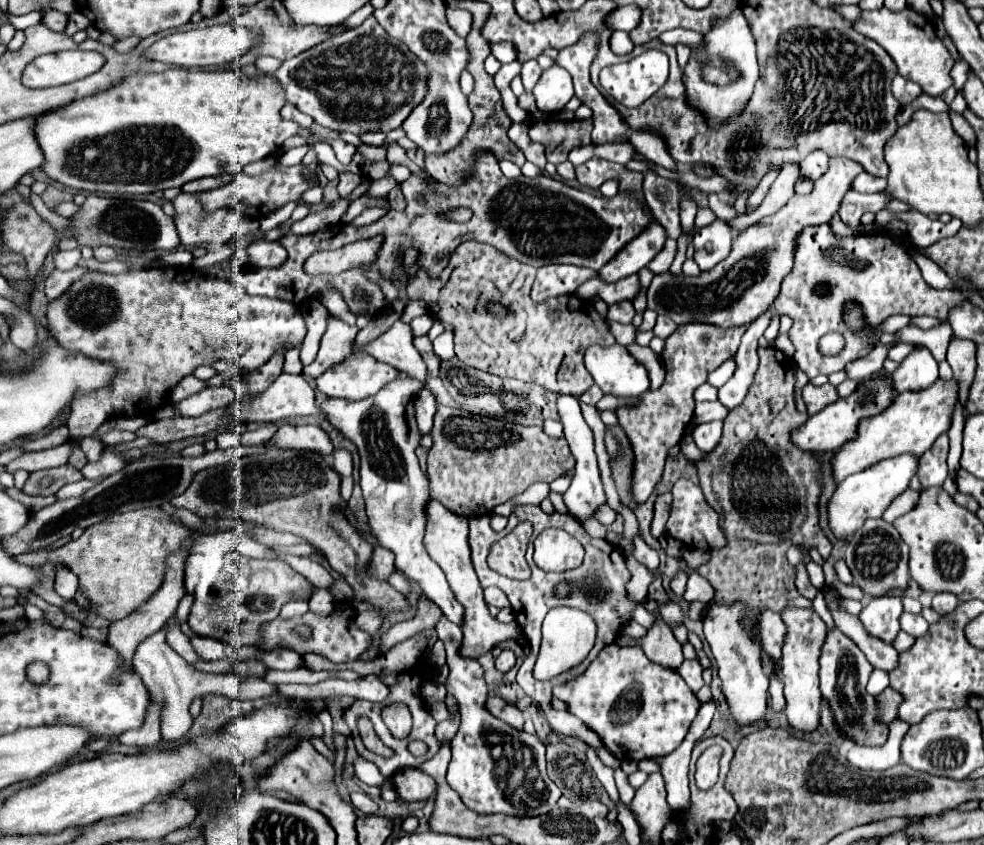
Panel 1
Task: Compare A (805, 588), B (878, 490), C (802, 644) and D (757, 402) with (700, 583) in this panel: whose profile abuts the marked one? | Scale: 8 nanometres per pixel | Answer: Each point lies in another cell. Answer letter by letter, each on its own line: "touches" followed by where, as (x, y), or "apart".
A: apart
B: apart
C: apart
D: touches (708, 583)

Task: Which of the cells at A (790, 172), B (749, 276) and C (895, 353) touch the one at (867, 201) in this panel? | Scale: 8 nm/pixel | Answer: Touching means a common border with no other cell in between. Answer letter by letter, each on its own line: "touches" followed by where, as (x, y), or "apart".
A: apart
B: touches (842, 200)
C: apart

